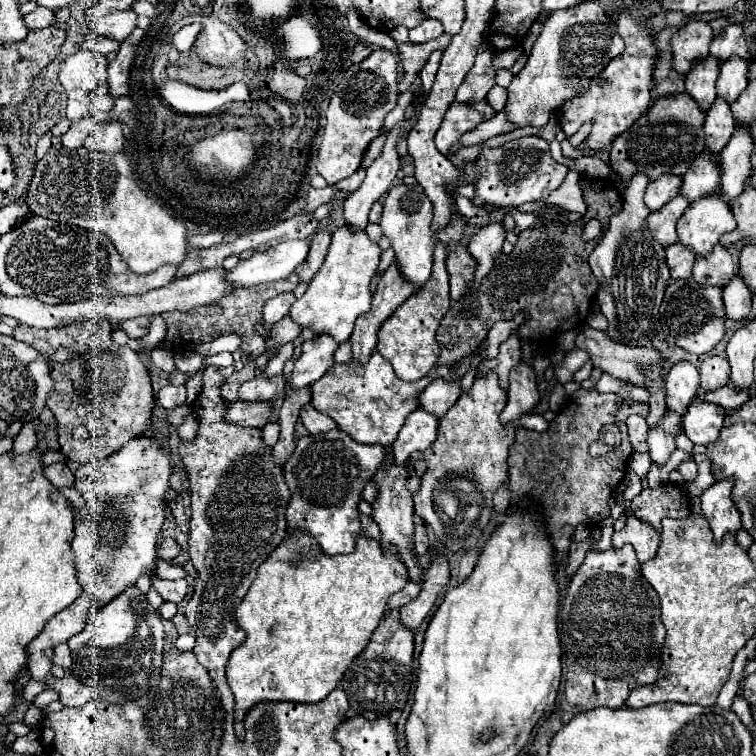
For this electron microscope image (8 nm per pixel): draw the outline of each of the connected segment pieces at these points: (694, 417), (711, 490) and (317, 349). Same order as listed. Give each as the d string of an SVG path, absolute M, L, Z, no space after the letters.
M696 399L682 417L682 427L692 443L716 443L724 427L724 409L716 407L714 403L702 403Z
M720 479L702 493L702 513L710 523L714 541L722 541L726 531L736 533L742 527L742 515L732 501L734 479Z
M324 335L306 341L302 345L302 355L296 359L294 369L288 375L286 393L292 393L318 381L332 367L332 355L336 349L338 347L334 347L334 339Z

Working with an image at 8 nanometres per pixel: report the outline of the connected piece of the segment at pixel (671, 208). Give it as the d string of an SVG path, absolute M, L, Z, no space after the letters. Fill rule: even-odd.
M678 195L666 207L662 207L662 211L650 213L648 219L646 219L646 229L650 231L650 237L656 239L662 247L674 245L678 241L678 237L676 237L676 221L684 215L686 209L688 209L686 199L682 199Z

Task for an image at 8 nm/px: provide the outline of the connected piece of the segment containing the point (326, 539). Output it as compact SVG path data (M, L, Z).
M330 429L320 435L306 435L296 441L296 451L284 465L284 479L292 493L286 507L286 531L292 533L310 533L322 547L324 555L342 555L356 551L356 539L360 537L360 509L362 491L368 479L378 471L386 449L382 445L362 445L356 443L350 435L340 429Z

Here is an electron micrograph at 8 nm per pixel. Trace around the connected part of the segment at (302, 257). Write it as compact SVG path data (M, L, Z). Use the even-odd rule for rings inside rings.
M314 235L302 241L282 241L264 253L254 253L252 257L242 259L232 271L228 271L228 281L232 281L236 287L252 287L258 283L284 279L306 261L312 241Z

